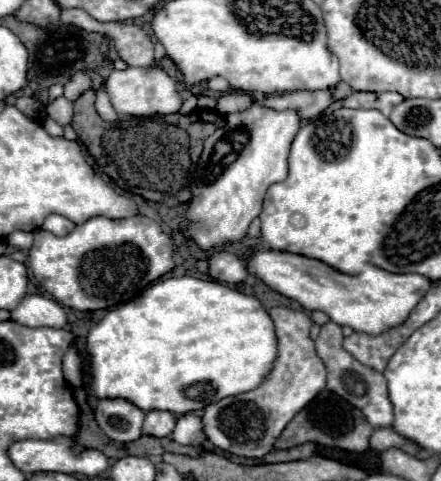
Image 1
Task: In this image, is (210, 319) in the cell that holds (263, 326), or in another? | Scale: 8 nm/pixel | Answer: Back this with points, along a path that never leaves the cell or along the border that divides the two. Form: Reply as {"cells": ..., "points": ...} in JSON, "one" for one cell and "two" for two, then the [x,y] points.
{"cells":"one","points":[[240,334],[213,317]]}

